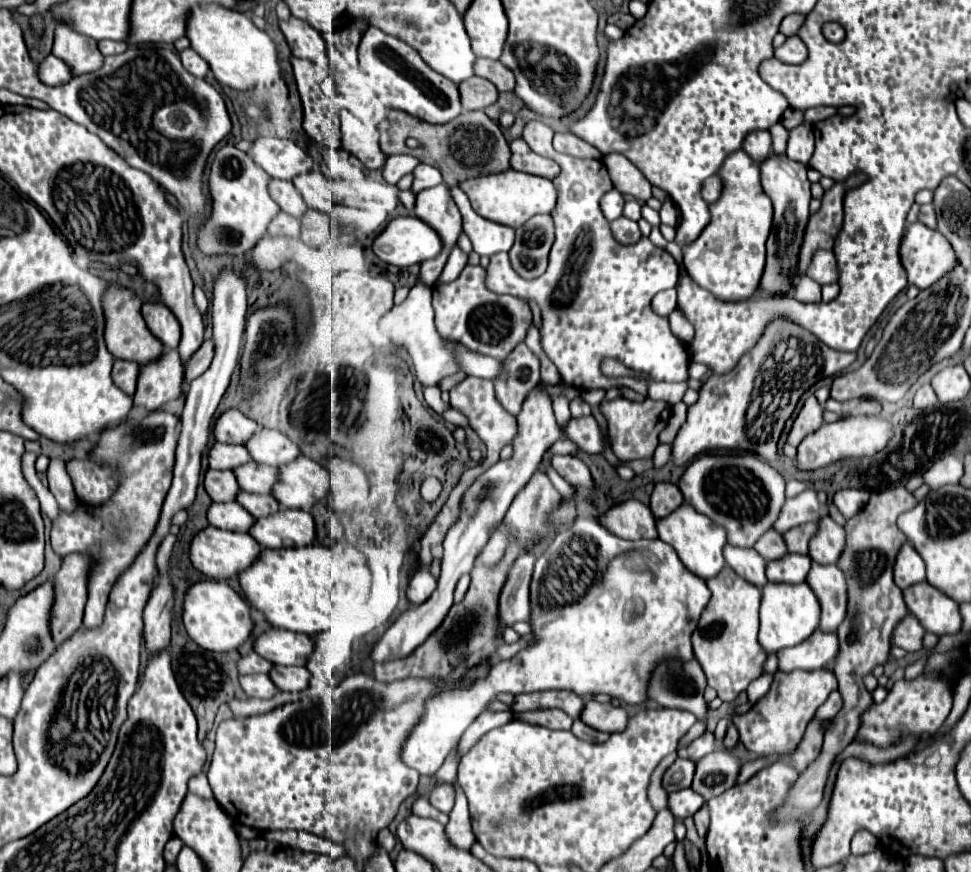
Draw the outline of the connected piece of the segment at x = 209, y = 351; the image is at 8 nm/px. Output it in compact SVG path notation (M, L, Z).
M208 339L208 341L202 343L202 347L186 363L186 375L184 375L186 377L186 383L190 383L198 375L202 375L210 367L212 357L214 357L214 341Z

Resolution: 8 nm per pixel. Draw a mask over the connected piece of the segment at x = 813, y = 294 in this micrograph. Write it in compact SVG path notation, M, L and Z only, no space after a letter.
M802 275L800 283L794 289L794 299L802 301L802 303L818 303L820 301L820 285L816 281L812 281L810 277Z

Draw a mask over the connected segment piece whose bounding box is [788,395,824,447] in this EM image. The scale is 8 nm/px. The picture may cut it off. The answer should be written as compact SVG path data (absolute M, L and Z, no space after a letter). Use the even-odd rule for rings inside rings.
M810 395L810 397L804 401L804 407L800 409L800 413L798 413L798 417L796 417L794 425L792 425L792 431L790 431L790 435L788 435L788 443L794 445L794 447L798 447L800 441L802 441L806 435L818 431L818 429L824 425L822 413L824 413L822 405L818 403L818 399L816 399L814 395Z

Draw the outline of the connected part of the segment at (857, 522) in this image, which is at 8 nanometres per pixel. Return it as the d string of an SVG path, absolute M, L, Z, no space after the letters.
M906 487L884 489L882 493L872 493L868 505L858 515L848 519L844 527L846 549L838 561L838 567L844 571L846 581L848 581L848 613L836 631L840 639L840 655L838 655L838 661L834 663L834 675L840 685L838 691L844 699L844 707L826 727L824 745L822 745L820 755L800 773L798 781L790 789L790 799L786 801L786 807L778 813L782 817L806 815L822 803L828 773L836 757L842 753L846 745L854 741L860 729L862 713L874 703L872 695L868 693L864 685L864 677L870 675L876 665L884 665L888 661L890 635L894 631L894 625L908 613L904 595L892 579L894 559L900 547L906 543L906 535L898 529L896 519L900 513L910 511L916 505L918 505L918 499Z

